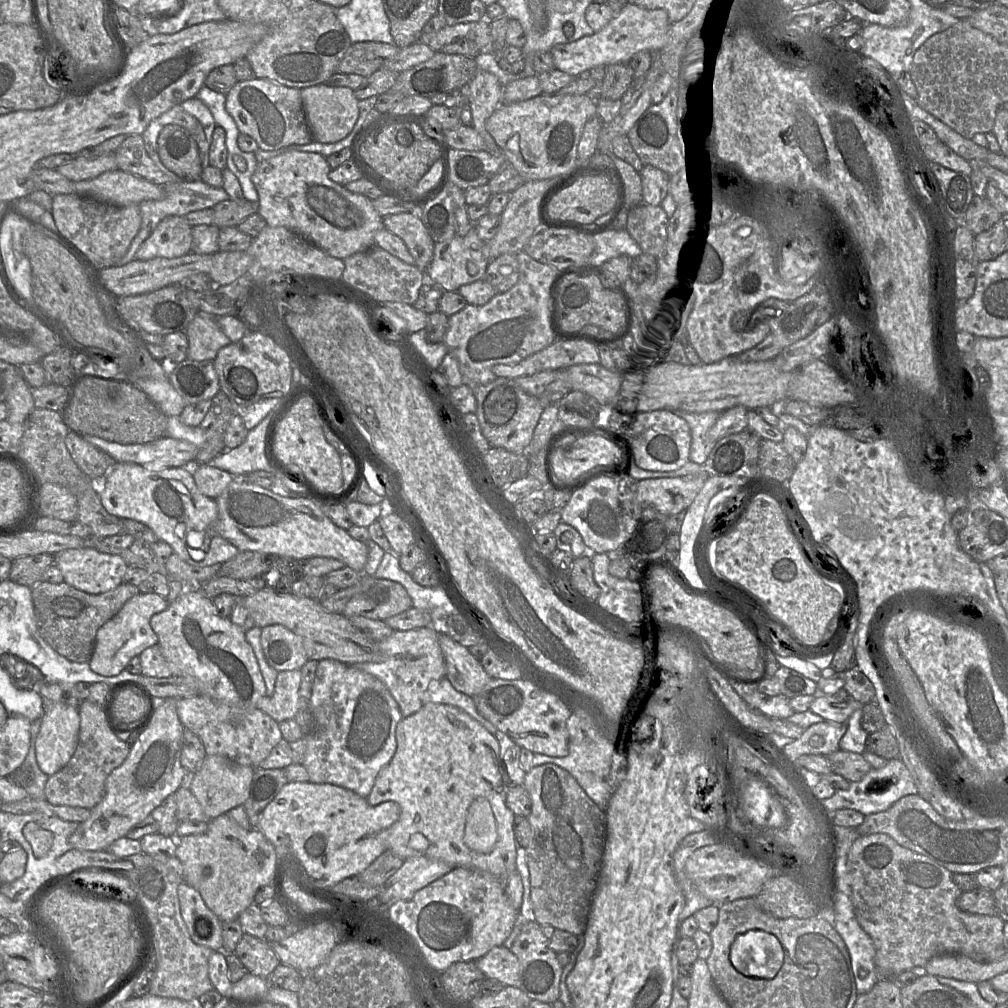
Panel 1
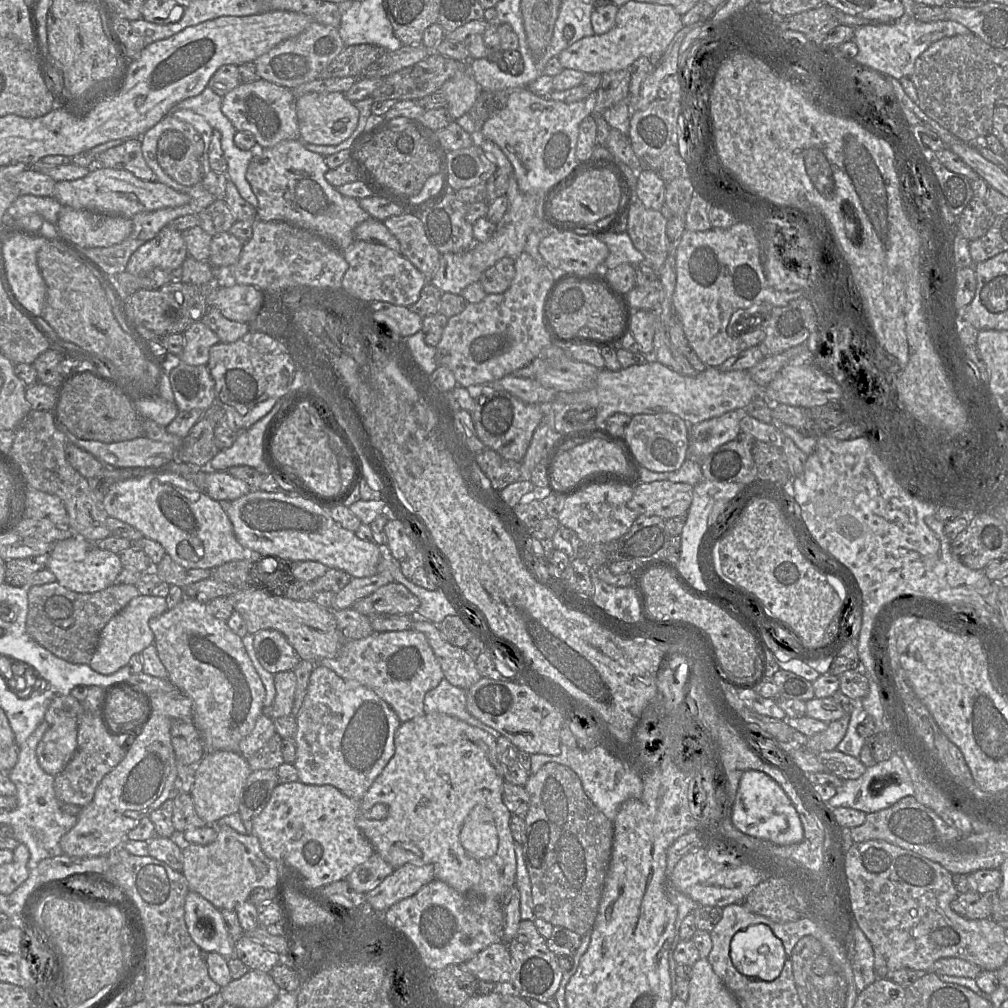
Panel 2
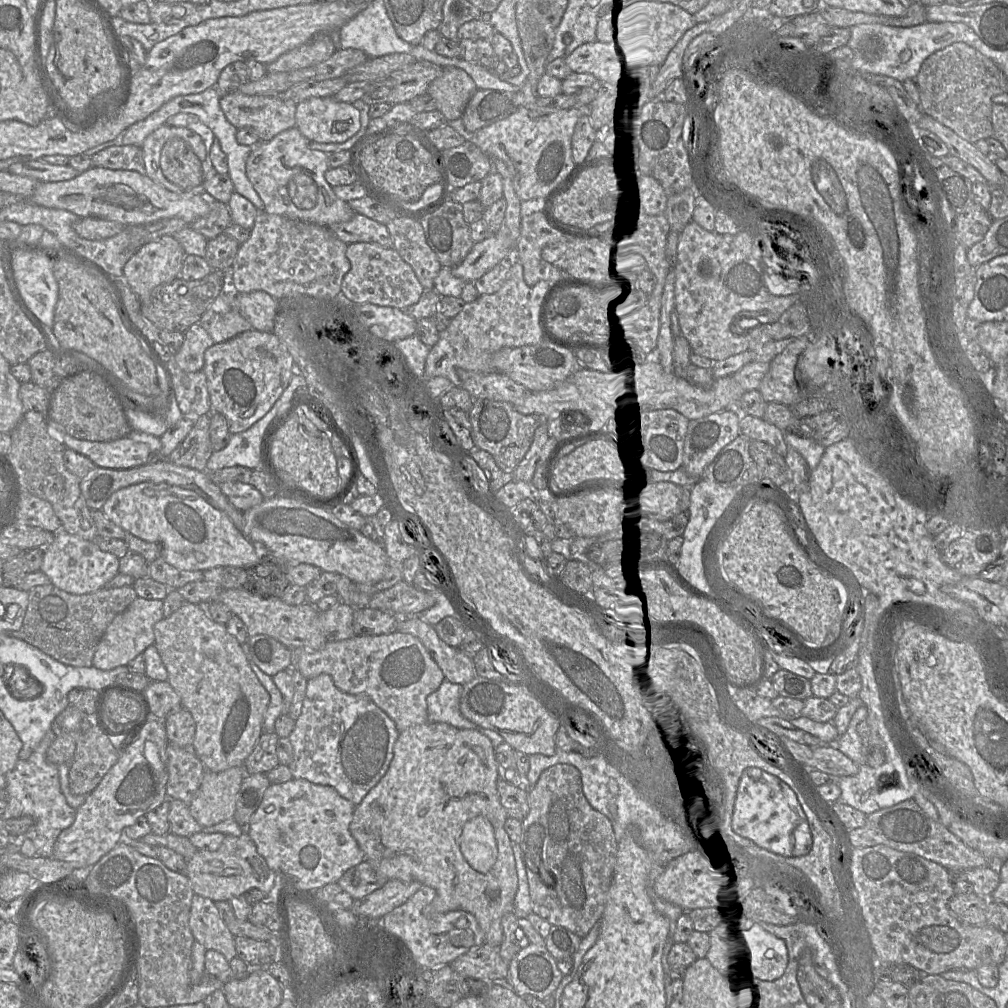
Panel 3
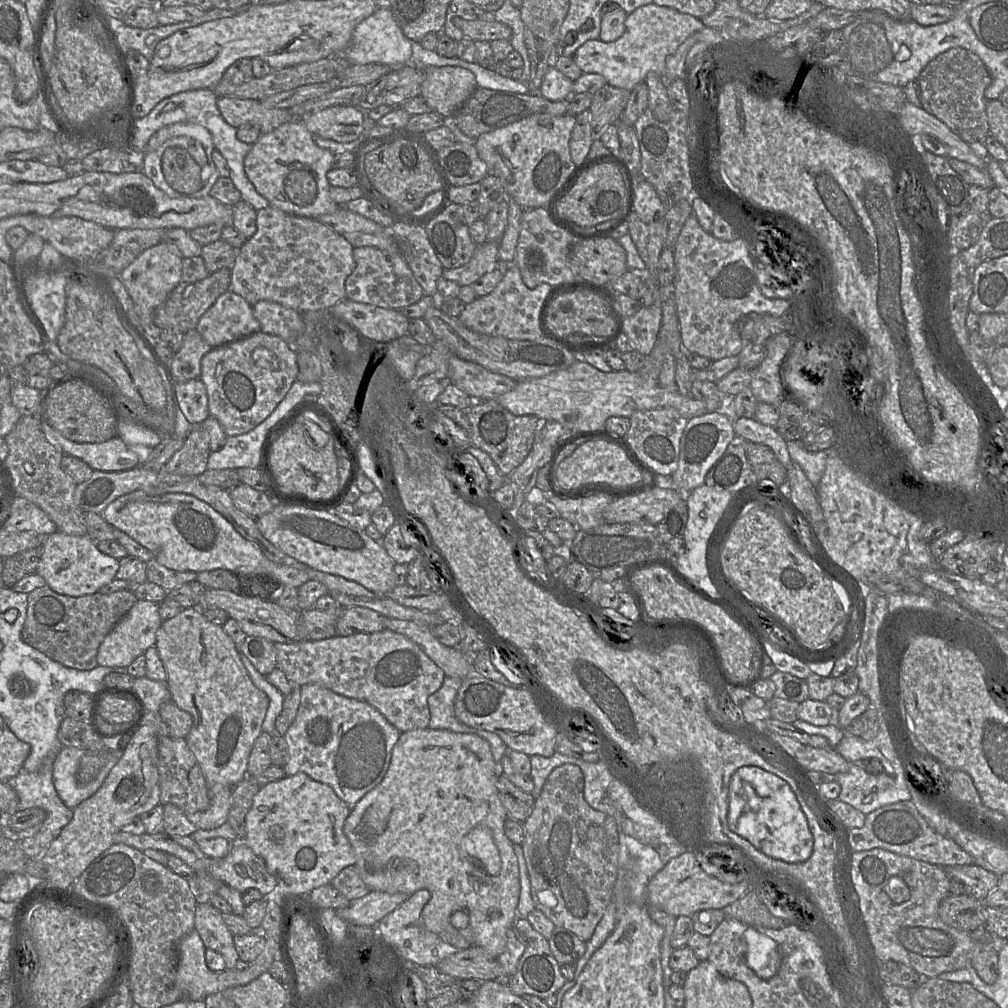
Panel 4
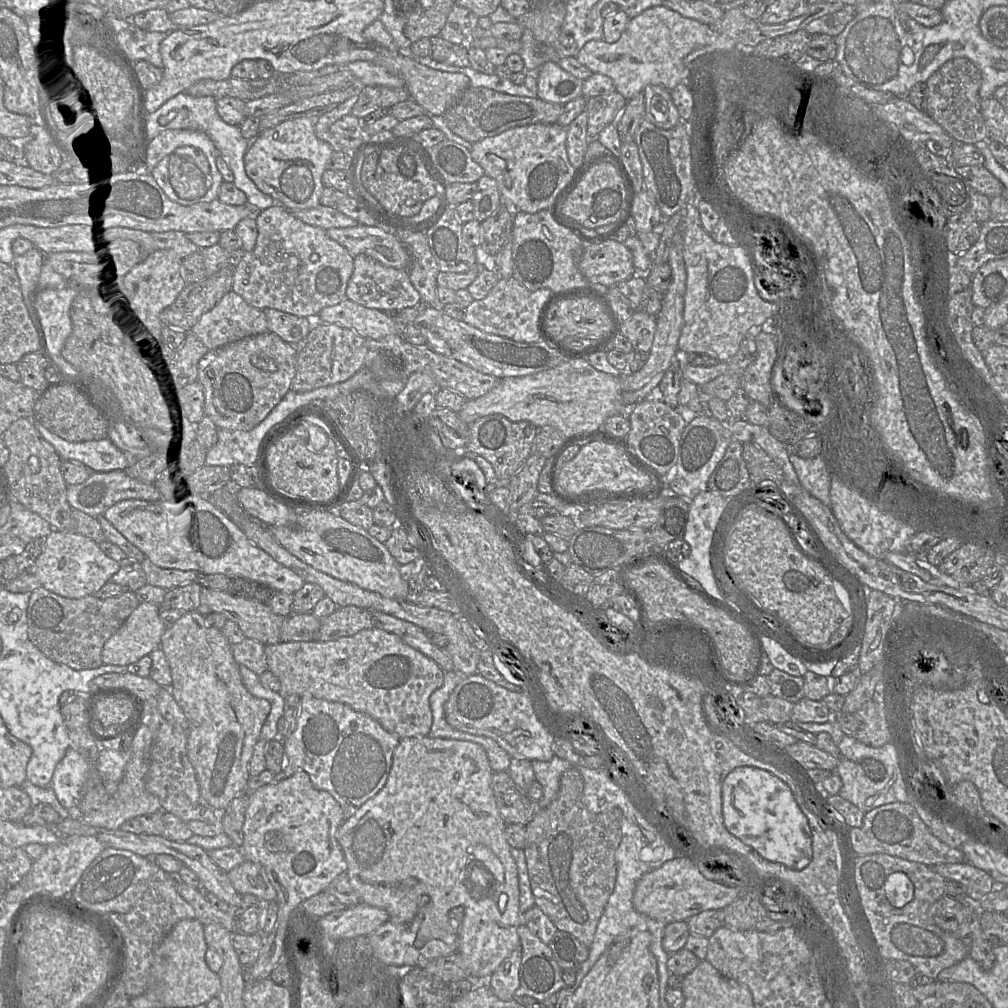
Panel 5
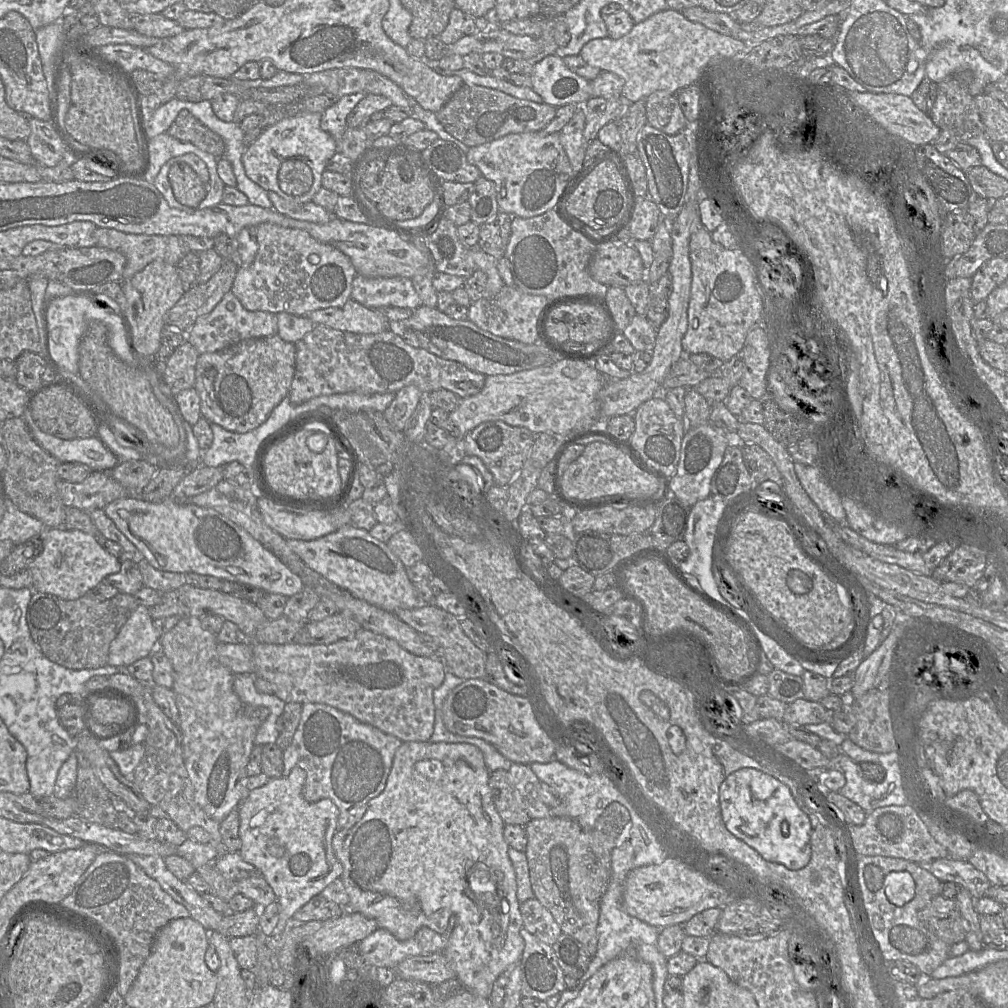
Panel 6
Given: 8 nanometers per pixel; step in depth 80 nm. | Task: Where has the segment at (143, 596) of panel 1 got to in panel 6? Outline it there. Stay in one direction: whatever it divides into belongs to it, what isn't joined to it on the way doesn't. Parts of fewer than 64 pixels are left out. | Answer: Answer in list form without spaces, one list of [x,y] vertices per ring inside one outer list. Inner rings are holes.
[[[138,605],[111,642],[107,665],[126,668],[135,661],[150,657],[159,645],[161,633],[154,626],[150,609]]]

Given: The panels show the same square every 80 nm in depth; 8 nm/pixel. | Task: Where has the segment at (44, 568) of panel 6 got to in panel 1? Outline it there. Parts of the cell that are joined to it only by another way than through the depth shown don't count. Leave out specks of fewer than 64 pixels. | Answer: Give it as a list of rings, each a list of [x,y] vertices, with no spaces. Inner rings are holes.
[[[93,548],[68,549],[55,555],[64,582],[88,594],[101,594],[123,583],[127,563],[118,555]]]

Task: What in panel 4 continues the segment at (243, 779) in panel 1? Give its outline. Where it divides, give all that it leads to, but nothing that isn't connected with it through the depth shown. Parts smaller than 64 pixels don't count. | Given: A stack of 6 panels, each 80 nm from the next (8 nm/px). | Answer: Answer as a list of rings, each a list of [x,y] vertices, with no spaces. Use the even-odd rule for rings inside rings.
[[[214,784],[209,787],[210,805],[204,811],[186,814],[198,829],[211,830],[224,824],[231,807],[234,786]]]

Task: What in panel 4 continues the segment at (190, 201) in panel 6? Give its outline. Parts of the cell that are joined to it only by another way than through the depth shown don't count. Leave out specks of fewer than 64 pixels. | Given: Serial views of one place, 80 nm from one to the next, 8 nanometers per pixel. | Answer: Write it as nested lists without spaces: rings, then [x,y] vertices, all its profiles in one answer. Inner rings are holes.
[[[171,147],[165,150],[162,171],[167,183],[180,193],[192,194],[204,187],[202,167],[184,148]]]

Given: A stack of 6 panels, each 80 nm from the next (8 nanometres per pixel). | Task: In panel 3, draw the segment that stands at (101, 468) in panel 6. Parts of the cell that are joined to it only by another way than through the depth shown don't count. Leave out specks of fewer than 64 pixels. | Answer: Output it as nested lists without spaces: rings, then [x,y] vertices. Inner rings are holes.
[[[49,420],[48,433],[66,448],[88,457],[100,468],[129,469],[156,459],[147,444],[129,437],[106,442],[79,440],[66,433],[59,424]]]

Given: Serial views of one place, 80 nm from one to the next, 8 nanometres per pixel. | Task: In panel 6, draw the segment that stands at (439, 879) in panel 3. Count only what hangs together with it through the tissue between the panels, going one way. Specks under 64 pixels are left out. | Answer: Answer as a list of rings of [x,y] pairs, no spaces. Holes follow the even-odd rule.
[[[430,741],[403,742],[395,752],[392,768],[384,790],[361,807],[342,829],[338,829],[332,840],[335,855],[343,866],[341,878],[350,898],[347,910],[359,912],[368,918],[376,920],[378,928],[388,930],[401,941],[412,938],[422,927],[429,928],[440,935],[444,934],[448,926],[449,917],[454,914],[456,916],[456,925],[443,950],[443,954],[451,964],[456,977],[464,984],[466,989],[486,999],[489,999],[493,984],[499,975],[511,964],[520,963],[524,949],[524,940],[520,935],[523,920],[520,912],[520,902],[517,898],[516,873],[508,855],[510,846],[503,834],[505,823],[492,800],[492,792],[488,784],[490,773],[485,764],[482,751],[473,744],[433,743]],[[477,868],[488,868],[490,871],[501,870],[504,874],[503,880],[501,882],[490,882],[492,879]]]

